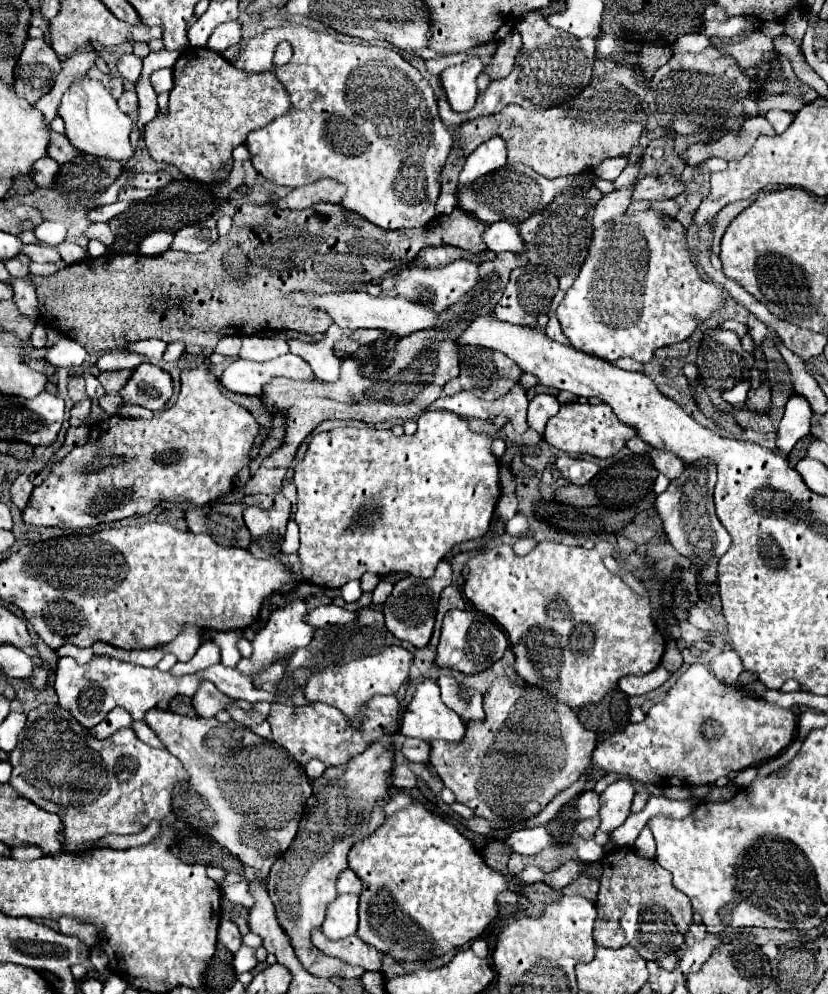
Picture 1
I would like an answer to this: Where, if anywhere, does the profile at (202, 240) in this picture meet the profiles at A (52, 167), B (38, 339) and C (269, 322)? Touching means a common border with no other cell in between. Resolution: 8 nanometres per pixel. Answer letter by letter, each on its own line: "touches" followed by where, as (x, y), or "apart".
A: apart
B: apart
C: touches (194, 253)

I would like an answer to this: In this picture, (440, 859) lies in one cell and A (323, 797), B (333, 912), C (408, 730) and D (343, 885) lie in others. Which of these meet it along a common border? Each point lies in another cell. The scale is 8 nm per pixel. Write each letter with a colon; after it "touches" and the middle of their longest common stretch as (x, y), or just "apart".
A: touches (372, 832)
B: touches (357, 915)
C: apart
D: touches (358, 877)

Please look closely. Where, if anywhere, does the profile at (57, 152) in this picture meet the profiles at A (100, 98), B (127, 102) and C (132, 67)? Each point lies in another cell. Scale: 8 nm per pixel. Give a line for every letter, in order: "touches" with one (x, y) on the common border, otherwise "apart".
A: touches (72, 143)
B: apart
C: apart

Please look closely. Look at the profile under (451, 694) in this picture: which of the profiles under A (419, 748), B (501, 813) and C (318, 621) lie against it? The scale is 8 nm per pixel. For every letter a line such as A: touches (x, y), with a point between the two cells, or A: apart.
A: apart
B: touches (484, 711)
C: apart

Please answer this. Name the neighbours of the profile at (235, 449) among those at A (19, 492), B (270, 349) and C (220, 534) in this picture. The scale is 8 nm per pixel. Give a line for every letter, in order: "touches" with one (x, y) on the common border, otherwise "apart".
A: touches (28, 498)
B: apart
C: touches (205, 503)

